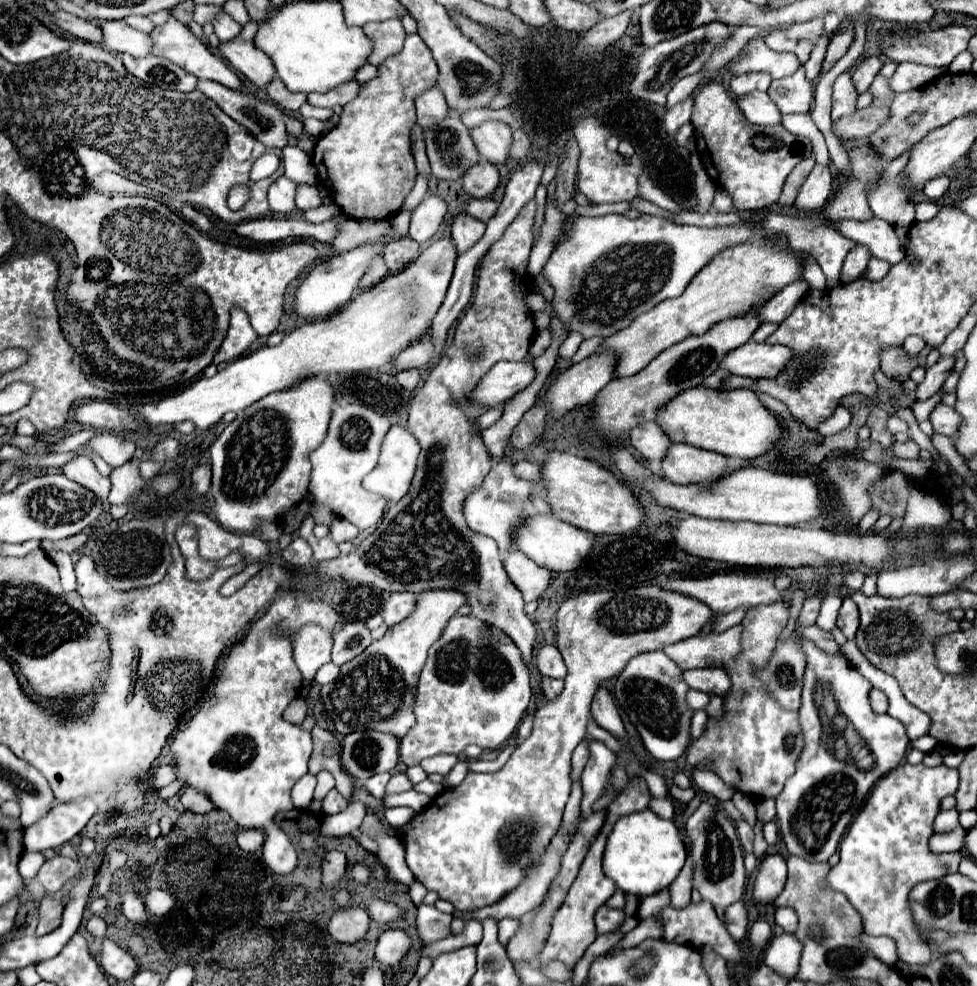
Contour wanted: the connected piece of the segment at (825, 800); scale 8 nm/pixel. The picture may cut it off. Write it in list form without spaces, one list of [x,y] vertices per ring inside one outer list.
[[[800,639],[798,643],[806,655],[802,707],[798,711],[804,731],[804,749],[796,763],[796,773],[786,781],[782,793],[776,797],[776,819],[784,843],[792,855],[804,857],[806,861],[828,861],[828,857],[836,853],[846,827],[862,809],[864,797],[870,793],[874,783],[884,777],[884,773],[900,765],[910,739],[898,719],[872,711],[868,701],[872,685],[864,677],[860,677],[856,669],[852,669],[842,653],[830,655],[818,649],[808,639]]]

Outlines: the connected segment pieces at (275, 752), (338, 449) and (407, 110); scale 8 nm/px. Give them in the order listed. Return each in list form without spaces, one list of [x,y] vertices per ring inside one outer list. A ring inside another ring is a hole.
[[[300,589],[280,591],[270,609],[254,620],[243,638],[231,646],[230,653],[224,657],[224,667],[204,692],[200,709],[190,719],[182,718],[170,739],[170,765],[176,771],[176,779],[188,787],[200,789],[216,809],[226,811],[244,829],[266,829],[274,821],[276,813],[294,809],[290,791],[294,783],[308,773],[312,737],[300,725],[282,721],[280,709],[281,704],[289,704],[300,693],[302,673],[296,669],[290,639],[278,633],[296,631],[298,625],[310,621],[334,629],[338,615],[326,601],[312,593]]]
[[[364,405],[336,407],[332,411],[332,421],[326,441],[310,453],[312,475],[308,491],[314,495],[316,503],[328,505],[336,517],[354,523],[360,531],[374,527],[384,509],[384,499],[362,487],[362,479],[374,469],[380,457],[380,445],[390,429],[390,421],[378,415],[374,409]]]
[[[418,33],[408,35],[404,49],[396,57],[388,57],[378,67],[380,75],[368,83],[364,83],[364,89],[360,91],[360,97],[350,101],[342,115],[340,123],[326,135],[322,135],[316,141],[314,149],[314,165],[318,169],[320,181],[330,189],[332,199],[344,215],[352,219],[376,219],[376,217],[390,217],[400,211],[404,197],[414,187],[416,181],[416,165],[410,149],[410,129],[416,125],[416,107],[414,99],[436,85],[438,79],[438,65],[432,59],[432,53],[428,45],[420,39]]]

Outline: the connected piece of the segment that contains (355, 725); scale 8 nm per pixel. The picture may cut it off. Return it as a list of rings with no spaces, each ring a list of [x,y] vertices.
[[[428,589],[418,593],[414,611],[402,623],[390,627],[382,639],[370,643],[364,653],[340,667],[338,679],[320,691],[326,713],[340,735],[374,729],[402,739],[416,725],[412,707],[426,653],[464,603],[466,595],[456,589]]]

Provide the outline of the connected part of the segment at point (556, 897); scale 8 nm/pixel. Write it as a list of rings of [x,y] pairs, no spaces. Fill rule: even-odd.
[[[550,887],[546,893],[546,899],[532,911],[520,917],[520,927],[514,933],[514,937],[506,943],[506,953],[512,963],[524,961],[532,963],[540,949],[544,947],[544,941],[548,939],[552,917],[558,911],[558,907],[564,903],[566,891],[560,887]]]

